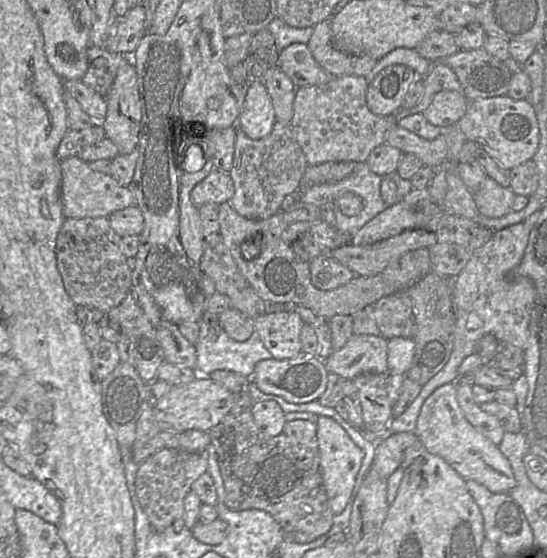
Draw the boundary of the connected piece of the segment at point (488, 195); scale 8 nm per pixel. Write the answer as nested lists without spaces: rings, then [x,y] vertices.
[[[489,177],[472,193],[478,213],[490,218],[509,213],[516,196],[510,188],[502,187]]]

